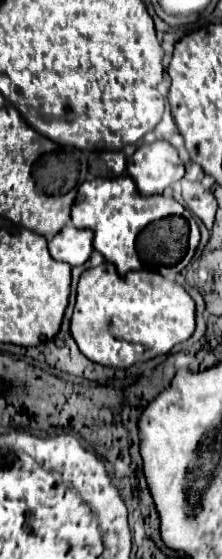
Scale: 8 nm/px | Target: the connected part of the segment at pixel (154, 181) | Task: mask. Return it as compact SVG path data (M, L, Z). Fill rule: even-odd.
M157 140L153 144L141 144L135 154L127 158L127 174L135 180L141 194L161 194L167 186L183 178L185 166L179 160L177 150L169 142Z

